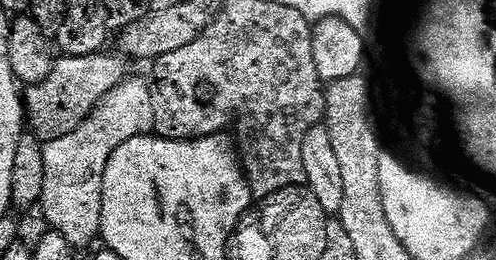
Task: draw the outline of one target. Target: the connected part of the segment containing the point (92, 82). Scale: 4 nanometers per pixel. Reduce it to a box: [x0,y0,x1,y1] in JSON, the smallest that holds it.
[24,51,127,143]

